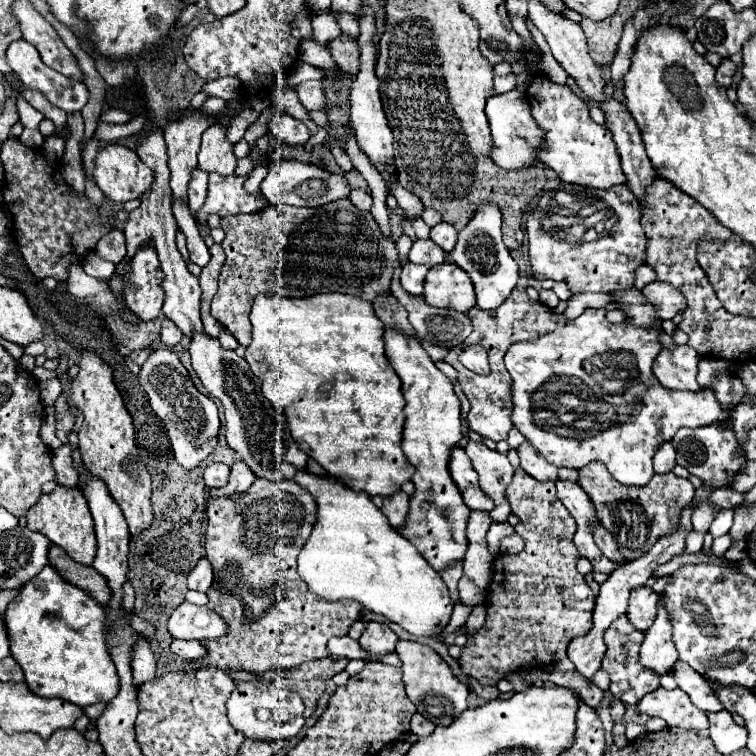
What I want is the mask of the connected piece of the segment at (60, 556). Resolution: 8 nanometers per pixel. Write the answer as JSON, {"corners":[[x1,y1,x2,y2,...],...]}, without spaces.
{"corners":[[54,544,50,546,48,562,60,572,64,580,90,592,100,604,108,604,112,600,112,590,108,588,108,580,104,580,104,576,100,576,100,572,96,572,92,566,78,564,70,556,66,556,66,552,60,546]]}

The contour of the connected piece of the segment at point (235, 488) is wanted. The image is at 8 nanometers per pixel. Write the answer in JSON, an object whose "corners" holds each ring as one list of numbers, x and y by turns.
{"corners":[[236,462,232,466,232,472,230,472,230,480,224,488,214,488,210,490,210,496,212,498,222,498,222,496,234,496,234,494,242,494,246,492,252,482,256,480,254,472,244,464,244,462]]}

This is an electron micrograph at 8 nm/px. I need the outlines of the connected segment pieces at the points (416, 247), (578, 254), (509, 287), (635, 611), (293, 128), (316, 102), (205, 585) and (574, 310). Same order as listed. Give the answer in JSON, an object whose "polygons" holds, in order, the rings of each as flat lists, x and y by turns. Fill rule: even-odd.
{"polygons":[[[430,238,414,240,408,252,408,260,414,264,426,264,428,268,432,268,436,264,446,262,446,252,438,244,432,244]],[[560,184,558,188,546,190,536,210,528,216,526,232,532,274,540,280,562,280,570,286,570,292,630,288,636,268,644,264,646,236,640,226,638,200,628,192,628,184,618,184,608,190],[588,230,596,230,598,236,584,238]],[[484,204,480,212,468,222,464,230,458,232,458,242,450,254,452,262,458,264,462,270,466,270,474,282,476,290,476,300,478,308,482,310,494,310,498,308,510,292,516,288,516,282,520,278,518,264,510,256,510,250,502,242,502,232,500,232,500,210,494,204]],[[644,586,644,588,632,588,630,598,628,598,628,620,642,632,646,632,654,618,656,618,656,602,658,602,658,594]],[[280,112,280,114,276,114,272,118,270,132,278,140,282,140,282,142,286,142,290,146,302,146,302,144,306,144,310,140,310,130,306,128,306,124,296,120,296,118,292,118,286,112]],[[310,80,310,82,304,82,304,84,300,84,296,90,298,90,300,102,304,104,304,108,306,108,308,112,328,108,328,98,326,98,324,82,322,82,322,80]],[[202,558,196,568,188,574,188,588,190,590,198,590,198,592,206,592,212,584,212,566,206,558]],[[572,294,570,300,566,300,564,316,572,320,588,308,604,308,608,302,610,302,608,294]]]}

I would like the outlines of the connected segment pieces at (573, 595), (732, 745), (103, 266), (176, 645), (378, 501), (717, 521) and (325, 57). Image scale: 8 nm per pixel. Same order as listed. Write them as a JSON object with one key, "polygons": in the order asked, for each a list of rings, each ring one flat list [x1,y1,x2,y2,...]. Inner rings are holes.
{"polygons":[[[522,468,516,470,512,486,508,486,508,498,512,506,516,506,516,514,532,514,532,524,528,520,516,526,518,534,524,538,524,550,518,554,500,554,494,560,494,578,490,584,500,584,490,590,486,600,486,622,476,632,472,642,462,648,462,656,458,664,464,674,472,674,484,686,496,686,512,670,522,668,544,668,548,664,560,662,566,656,566,646,572,638,584,636,592,628,592,610,594,610,594,594,588,588,584,576,576,570,576,562,580,554,572,544,572,536,576,532,576,522,572,520,566,506,558,500,554,482,532,480]],[[728,710,708,712,710,738,716,744,716,750,722,754,738,752,746,746,746,728,734,722,734,716]],[[96,252,88,254,82,262,84,266,84,272,92,278,98,278,98,280,110,280,114,274,116,274,116,264,108,262,108,260,102,260]],[[172,640,170,650,176,656,180,656,182,660,196,660,196,658,202,658,206,654,204,646,200,642,186,642,186,640]],[[398,492,390,498,384,498,384,496,376,496,372,498,374,504,386,514,386,518,390,520,390,524,394,528,402,528,406,524,406,518,408,518,408,510,410,510,410,498,404,494,404,492]],[[720,510,720,512,716,512,716,518,712,520,712,526,710,526,710,534,714,538,728,534,728,530,732,528,732,518,734,518,732,510]],[[306,40,302,46,300,46,300,60,302,62,308,62,308,64,312,64,312,66,318,66,318,68,326,68,326,70,336,70,336,64,334,64,334,60,332,60,332,56,330,56,330,52,324,48,324,46,320,46,320,44,316,44,314,40]]]}

